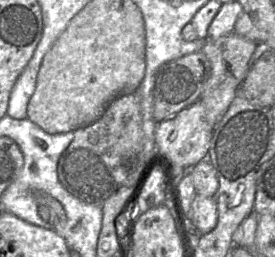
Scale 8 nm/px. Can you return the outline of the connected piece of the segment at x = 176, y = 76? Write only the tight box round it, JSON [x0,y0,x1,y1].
[153,51,210,123]

